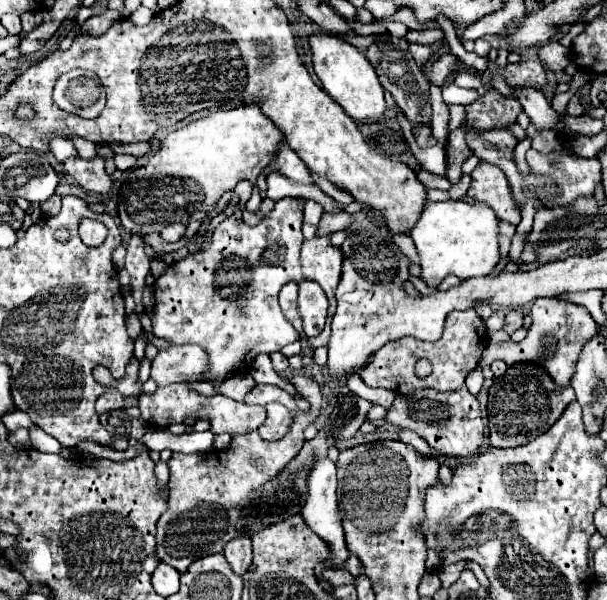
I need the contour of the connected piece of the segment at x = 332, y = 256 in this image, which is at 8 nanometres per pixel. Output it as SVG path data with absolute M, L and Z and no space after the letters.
M316 235L314 239L306 239L302 245L300 253L300 263L304 277L310 281L316 281L328 298L328 316L322 333L316 337L304 337L304 341L310 347L320 347L326 345L331 335L331 321L336 311L336 285L340 283L340 269L344 255L340 253L340 247L332 247L330 243L332 235Z

